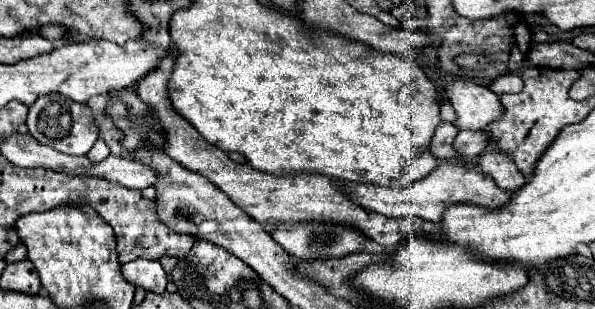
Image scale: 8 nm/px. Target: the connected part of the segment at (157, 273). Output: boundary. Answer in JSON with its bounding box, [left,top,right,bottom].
[121,259,167,293]

